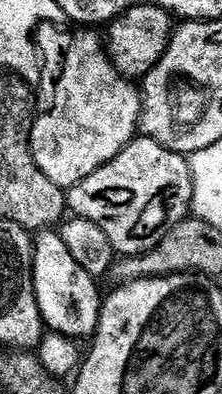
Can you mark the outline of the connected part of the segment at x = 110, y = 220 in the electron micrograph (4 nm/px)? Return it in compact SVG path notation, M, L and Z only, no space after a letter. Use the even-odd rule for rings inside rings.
M136 136L109 163L93 171L93 175L81 179L81 183L77 183L72 189L66 190L68 210L78 220L101 227L101 231L105 231L105 239L109 239L116 254L124 258L141 257L150 253L161 244L168 231L177 227L177 223L188 220L192 212L194 181L190 160L184 154L175 152L174 148L167 146L166 149L161 142L143 136Z

